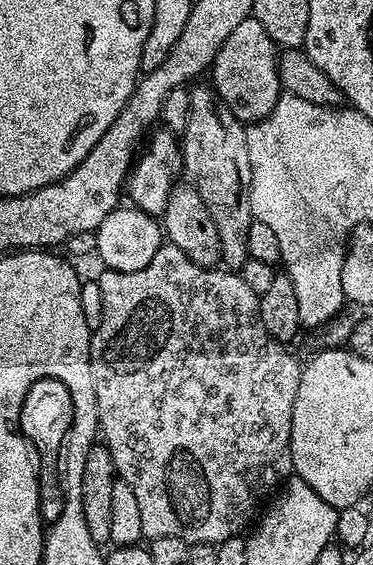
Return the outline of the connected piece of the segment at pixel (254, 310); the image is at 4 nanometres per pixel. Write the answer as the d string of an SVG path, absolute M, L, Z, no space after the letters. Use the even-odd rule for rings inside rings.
M166 242L160 250L156 250L152 262L148 262L144 270L102 270L102 273L96 276L96 283L100 286L100 294L104 298L104 314L100 318L100 326L93 329L90 337L90 365L98 403L96 415L98 424L102 427L101 439L112 454L117 479L132 486L132 494L136 494L136 503L140 505L140 526L147 541L171 536L180 538L189 545L216 546L228 538L243 535L251 527L256 513L263 507L267 497L294 472L290 449L292 406L296 402L296 390L300 386L302 364L286 349L289 347L283 341L272 338L268 330L264 330L260 322L259 294L244 282L242 275L234 270L218 271L217 267L196 266L196 262L192 262L192 258L184 254L184 250Z

